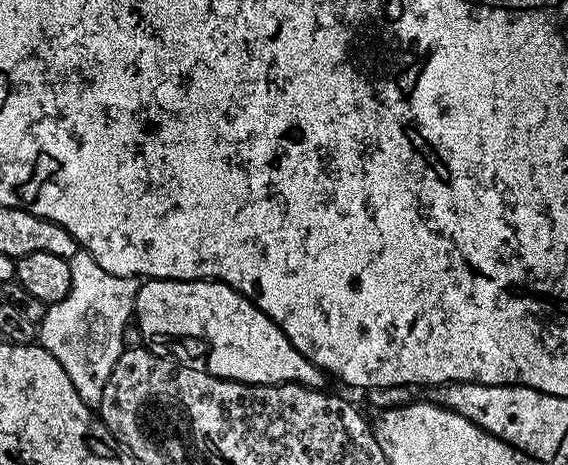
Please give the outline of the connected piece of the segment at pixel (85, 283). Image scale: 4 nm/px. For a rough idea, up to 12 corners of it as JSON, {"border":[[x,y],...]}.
{"border":[[83,250],[38,343],[96,410],[126,347],[138,280]]}

